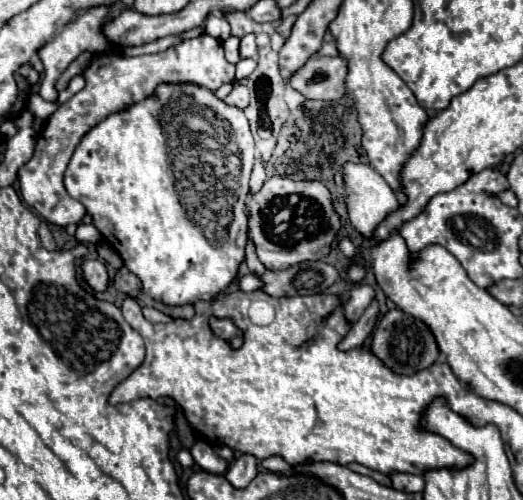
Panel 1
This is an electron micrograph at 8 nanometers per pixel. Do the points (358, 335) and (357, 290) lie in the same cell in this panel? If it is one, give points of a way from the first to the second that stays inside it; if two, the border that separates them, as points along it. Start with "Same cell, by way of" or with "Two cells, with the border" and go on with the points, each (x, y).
Two cells, with the border (351, 324), (356, 323), (370, 306), (370, 303), (377, 298)

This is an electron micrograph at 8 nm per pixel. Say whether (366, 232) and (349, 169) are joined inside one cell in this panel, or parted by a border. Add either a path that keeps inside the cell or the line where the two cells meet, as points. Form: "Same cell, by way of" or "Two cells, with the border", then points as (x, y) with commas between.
Same cell, by way of (370, 220)

